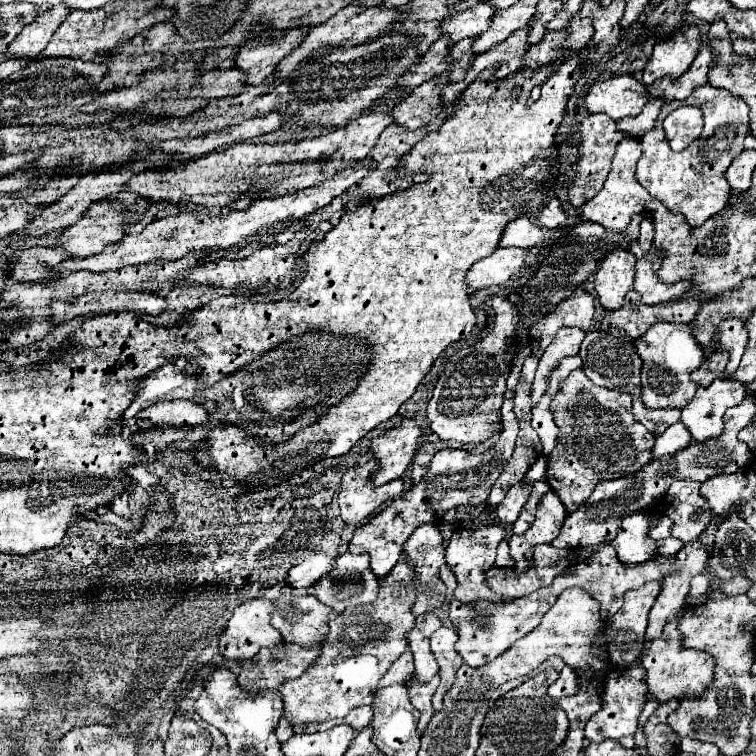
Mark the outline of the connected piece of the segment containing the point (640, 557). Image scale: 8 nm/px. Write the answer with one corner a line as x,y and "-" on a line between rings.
642,509
624,517
616,539
612,541
612,547
624,565
642,565
644,561
656,557
656,541
650,537
650,527
654,521
652,511
662,517
656,509

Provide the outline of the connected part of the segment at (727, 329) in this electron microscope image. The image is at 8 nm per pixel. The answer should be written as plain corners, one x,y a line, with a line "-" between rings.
730,317
726,319
722,325
720,325
720,349
724,351
730,351
730,361
728,361
728,375
736,371
740,359
742,359
742,353
744,353
744,347
746,347
746,329
744,329
744,323
738,321
736,317

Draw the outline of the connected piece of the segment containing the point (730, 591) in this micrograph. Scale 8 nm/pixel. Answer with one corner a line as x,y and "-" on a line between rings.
736,575
728,581
720,581
720,591
726,595
740,595
740,593
748,593
748,589
752,587
752,581
746,575

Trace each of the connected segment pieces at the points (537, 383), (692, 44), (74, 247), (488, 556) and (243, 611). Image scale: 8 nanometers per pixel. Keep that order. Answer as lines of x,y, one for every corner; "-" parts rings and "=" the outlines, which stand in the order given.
562,327
554,341
548,345
548,349
544,351
544,355
540,357
540,365
536,369
536,377
534,377
534,383
532,383
532,393
530,393
530,399
532,399
532,405
538,405
542,395
546,393
548,389
548,383
550,383
550,373
556,369
556,365
560,363
562,357
570,357
570,355
576,355
578,349
580,349
580,343
584,339
584,331
576,329
576,327
=
682,27
670,39
660,39
654,45
654,53
644,67
644,83
652,85
654,81
668,75
678,79
688,71
694,57
700,49
700,31
698,27
=
120,193
120,195
112,195
108,197
108,201
104,203
92,203
88,207
88,211
84,213
84,217
80,217
74,225
70,225
68,229
64,229
64,233
58,235
58,243
56,247
62,249
64,253
68,253
70,257
88,257
94,253
100,253
106,245
110,243
118,243
126,233
122,227
122,217
118,215
122,209
130,209
134,213
142,213
148,207
150,199
144,199
136,193
=
484,525
484,527
474,527
474,529
456,529
448,547
446,547
446,563
456,575
458,587
454,591
454,597
462,603
472,603
476,599
488,599
488,601
502,601
500,595
492,593
486,585
486,571
494,567
496,559
496,547
498,543
506,537
504,527
500,525
=
252,599
234,609
222,637
220,653
224,659
250,659
262,647
274,647
282,641
280,631
270,625
272,601

